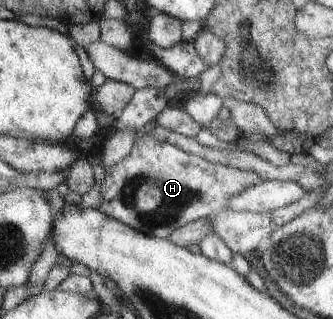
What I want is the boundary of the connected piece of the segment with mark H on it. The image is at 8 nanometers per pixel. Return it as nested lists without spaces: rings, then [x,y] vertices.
[[[143,134],[135,140],[135,144],[123,160],[105,169],[100,184],[102,201],[98,209],[105,216],[118,220],[136,231],[167,239],[176,228],[199,217],[206,217],[219,209],[225,209],[231,195],[263,181],[265,180],[253,173],[209,162],[194,154],[183,152],[168,142],[161,142]]]

